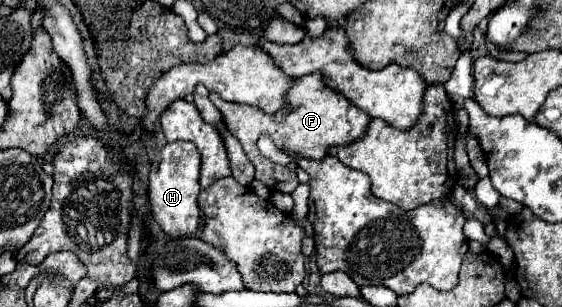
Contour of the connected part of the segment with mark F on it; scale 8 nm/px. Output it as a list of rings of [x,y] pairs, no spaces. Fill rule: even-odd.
[[[308,74],[308,76],[292,80],[290,92],[286,94],[286,106],[288,106],[286,114],[266,114],[260,108],[224,102],[224,100],[220,100],[218,94],[210,94],[210,100],[222,112],[226,128],[240,140],[246,156],[254,164],[256,180],[264,182],[270,190],[278,190],[278,192],[292,192],[298,186],[296,164],[290,162],[290,164],[282,166],[282,164],[274,164],[268,158],[264,158],[260,154],[260,150],[256,148],[256,142],[262,134],[268,134],[280,150],[290,152],[298,158],[315,160],[324,158],[328,154],[330,146],[350,144],[350,142],[354,142],[366,134],[364,132],[364,114],[366,112],[352,106],[342,94],[330,90],[324,84],[322,76],[318,76],[318,74]]]

